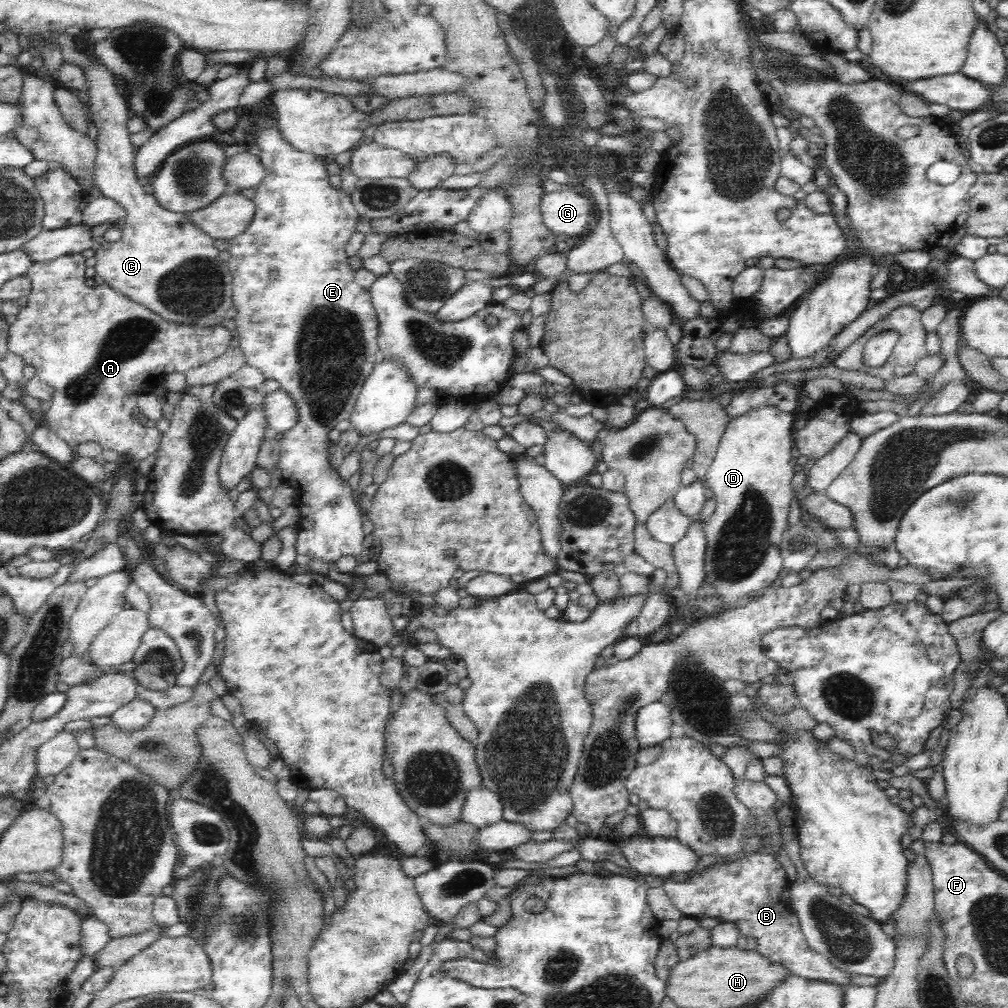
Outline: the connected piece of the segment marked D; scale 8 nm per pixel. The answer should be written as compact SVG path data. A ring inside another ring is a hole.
M765 406L759 409L748 411L742 416L731 419L727 424L726 430L722 435L716 456L706 476L704 476L703 483L705 489L710 489L714 493L713 499L715 500L715 509L713 514L708 517L704 524L704 539L706 539L706 548L704 550L704 562L705 562L705 581L708 581L724 606L736 604L738 600L742 600L744 596L752 594L752 592L758 592L758 590L768 589L777 585L779 579L779 573L785 571L783 561L777 554L777 550L781 545L784 533L788 530L788 514L790 510L790 502L793 498L793 487L791 486L792 477L794 475L794 458L792 457L792 442L793 442L793 430L795 428L794 421L796 414L783 413L778 407Z

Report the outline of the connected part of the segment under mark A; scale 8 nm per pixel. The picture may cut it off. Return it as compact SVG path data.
M81 253L66 257L61 257L49 262L35 262L28 270L28 278L32 281L32 292L27 301L27 305L19 310L15 323L12 323L9 328L8 349L9 352L16 353L18 357L24 359L25 365L35 368L36 374L52 387L52 396L50 396L50 406L44 412L44 426L48 431L58 435L62 440L70 443L75 449L80 444L87 442L94 442L102 450L114 450L122 459L134 462L140 462L148 456L154 454L158 450L160 444L161 432L156 427L148 427L142 425L138 418L134 418L132 414L138 408L138 399L143 394L150 393L156 384L162 383L166 374L172 372L186 372L190 368L203 366L208 362L218 358L218 356L225 354L231 347L230 342L233 339L231 331L229 331L222 323L214 324L214 326L202 326L201 324L186 324L185 322L172 322L162 318L148 310L145 306L138 305L128 298L115 292L106 284L102 286L94 286L89 288L86 286L86 261L87 258L82 256Z

